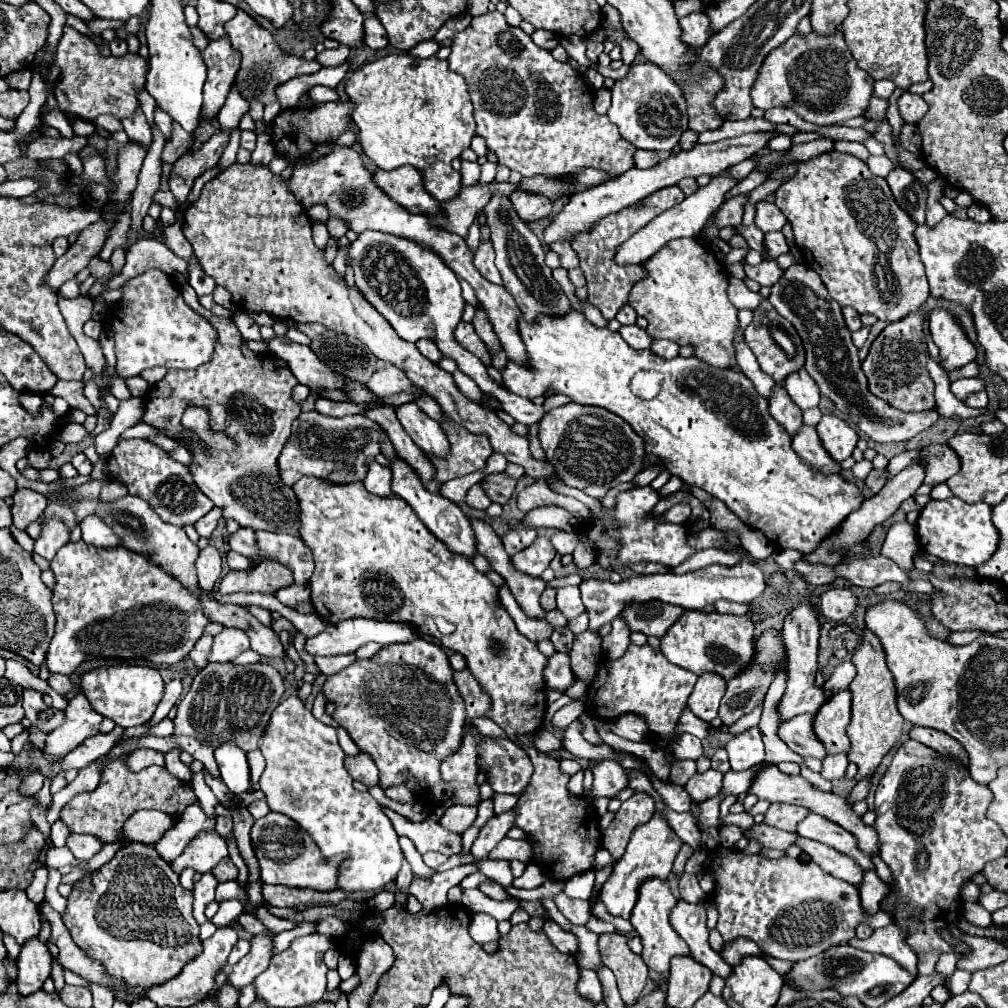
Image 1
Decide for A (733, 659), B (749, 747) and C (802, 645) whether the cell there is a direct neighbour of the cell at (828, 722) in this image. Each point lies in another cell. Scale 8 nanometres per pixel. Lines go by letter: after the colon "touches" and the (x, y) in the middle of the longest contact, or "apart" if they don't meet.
A: apart
B: apart
C: touches (821, 706)

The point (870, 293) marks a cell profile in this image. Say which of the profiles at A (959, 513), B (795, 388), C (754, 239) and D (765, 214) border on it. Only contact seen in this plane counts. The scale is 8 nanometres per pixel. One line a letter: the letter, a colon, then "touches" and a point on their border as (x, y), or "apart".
A: apart
B: apart
C: apart
D: touches (779, 209)

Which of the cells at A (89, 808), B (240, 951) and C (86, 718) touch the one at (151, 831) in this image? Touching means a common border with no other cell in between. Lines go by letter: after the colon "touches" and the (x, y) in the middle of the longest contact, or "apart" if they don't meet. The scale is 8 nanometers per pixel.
A: touches (140, 809)
B: apart
C: apart

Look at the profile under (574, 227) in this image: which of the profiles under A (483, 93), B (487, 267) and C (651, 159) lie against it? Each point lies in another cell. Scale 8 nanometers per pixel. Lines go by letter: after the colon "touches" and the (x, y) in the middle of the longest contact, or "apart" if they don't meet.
A: touches (622, 173)
B: apart
C: touches (652, 165)

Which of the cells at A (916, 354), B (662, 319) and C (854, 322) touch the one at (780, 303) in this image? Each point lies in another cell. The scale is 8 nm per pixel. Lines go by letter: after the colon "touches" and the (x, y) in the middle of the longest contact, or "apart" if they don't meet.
A: touches (885, 400)
B: apart
C: touches (844, 320)

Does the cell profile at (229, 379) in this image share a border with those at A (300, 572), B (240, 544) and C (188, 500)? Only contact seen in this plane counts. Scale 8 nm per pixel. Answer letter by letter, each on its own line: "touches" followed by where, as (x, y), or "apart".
A: touches (277, 533)
B: touches (248, 528)
C: touches (199, 488)

